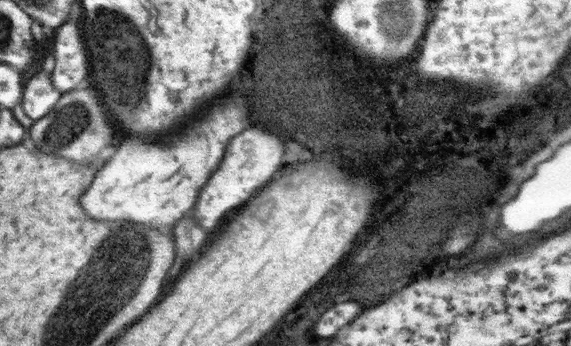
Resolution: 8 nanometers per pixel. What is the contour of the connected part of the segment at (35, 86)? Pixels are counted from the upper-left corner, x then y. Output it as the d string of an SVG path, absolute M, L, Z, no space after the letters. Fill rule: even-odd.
M42 70L27 85L23 101L24 111L35 121L51 114L63 99L64 93L55 87L53 76L54 72L47 73Z

